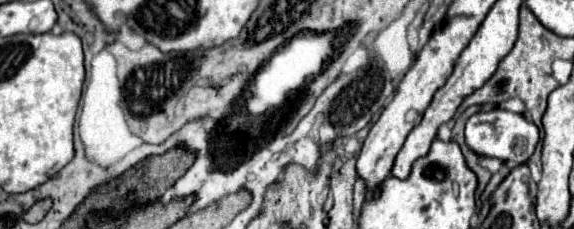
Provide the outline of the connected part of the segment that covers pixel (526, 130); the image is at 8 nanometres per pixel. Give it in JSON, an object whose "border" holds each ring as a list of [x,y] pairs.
{"border":[[[492,108],[486,112],[478,112],[466,122],[466,144],[478,156],[490,156],[512,164],[526,162],[538,144],[538,128],[526,120],[522,114],[514,114],[502,108]]]}

